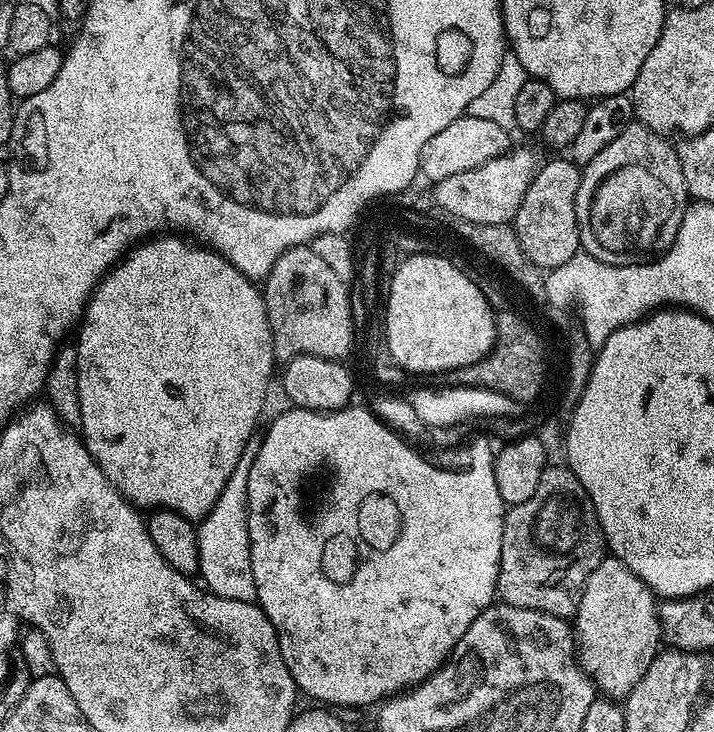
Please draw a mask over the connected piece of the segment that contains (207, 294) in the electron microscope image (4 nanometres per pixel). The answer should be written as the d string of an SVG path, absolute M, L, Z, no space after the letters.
M160 234L135 245L97 284L84 307L83 317L78 325L80 337L74 340L77 352L78 400L81 402L78 432L102 474L106 474L108 481L137 509L177 512L188 520L200 522L222 494L222 488L233 473L246 442L258 431L259 424L256 423L260 420L260 411L263 410L264 399L268 396L274 353L272 331L261 289L242 275L225 256L196 242L187 244L179 238L184 239L176 234Z

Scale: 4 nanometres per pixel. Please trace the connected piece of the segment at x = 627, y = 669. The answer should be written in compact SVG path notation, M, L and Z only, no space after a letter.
M606 558L586 578L574 617L576 659L605 697L623 701L662 648L658 600L621 560Z

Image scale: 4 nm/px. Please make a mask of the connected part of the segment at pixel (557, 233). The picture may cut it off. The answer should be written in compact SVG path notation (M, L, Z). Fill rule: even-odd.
M569 158L563 160L548 160L539 165L536 177L530 182L526 194L522 198L522 206L516 212L514 227L518 234L518 242L530 258L542 270L551 270L570 262L576 252L581 251L582 235L579 232L580 217L578 215L578 197L581 195L580 173L582 168Z

